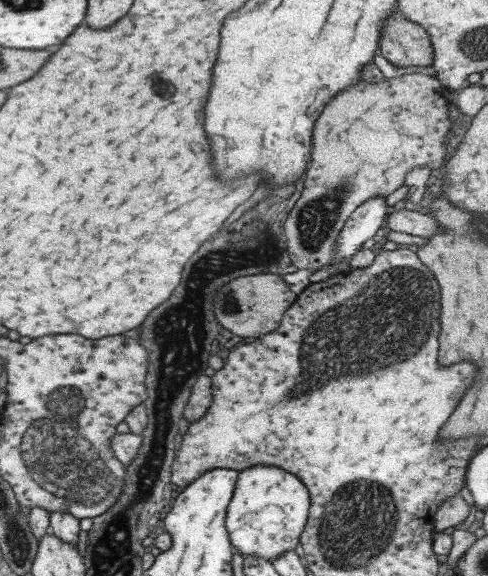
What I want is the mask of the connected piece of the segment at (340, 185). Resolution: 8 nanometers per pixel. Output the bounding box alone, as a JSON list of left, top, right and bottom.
[284,73,453,270]

